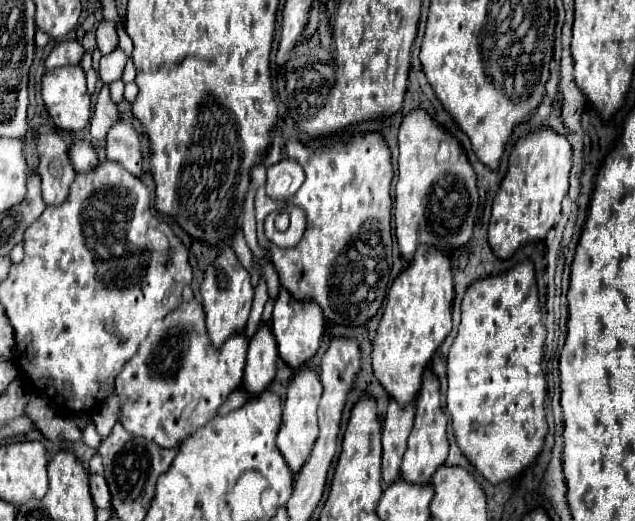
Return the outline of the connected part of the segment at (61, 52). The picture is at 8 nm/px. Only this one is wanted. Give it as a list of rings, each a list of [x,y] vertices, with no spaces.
[[[72,39],[72,41],[60,41],[48,55],[46,59],[46,69],[54,69],[54,67],[62,67],[62,65],[78,65],[82,59],[84,47],[80,41]]]

